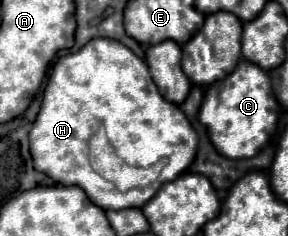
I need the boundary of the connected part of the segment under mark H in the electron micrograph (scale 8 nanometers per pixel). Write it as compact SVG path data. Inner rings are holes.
M96 37L76 53L68 53L54 63L52 75L44 89L40 113L30 131L30 153L36 171L46 173L60 185L82 187L88 199L92 199L92 203L102 209L142 207L160 189L162 181L166 183L168 179L176 179L188 169L198 153L198 133L180 111L180 107L176 103L168 103L158 93L158 87L152 83L146 63L138 55L134 55L120 41ZM110 117L116 123L128 127L160 131L164 139L172 143L172 153L160 159L164 161L164 167L160 169L160 175L152 185L144 189L118 191L114 183L92 169L90 139L98 131L106 133L104 121L108 121Z

